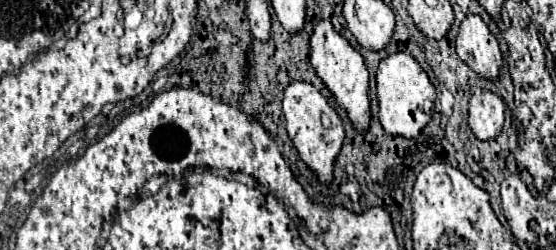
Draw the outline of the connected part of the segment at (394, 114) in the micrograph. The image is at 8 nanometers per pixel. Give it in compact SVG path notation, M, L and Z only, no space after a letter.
M392 53L380 61L376 73L376 97L378 97L378 119L386 133L400 135L400 137L416 137L422 127L430 121L430 115L424 111L426 99L436 99L434 85L430 83L426 71L410 53Z

